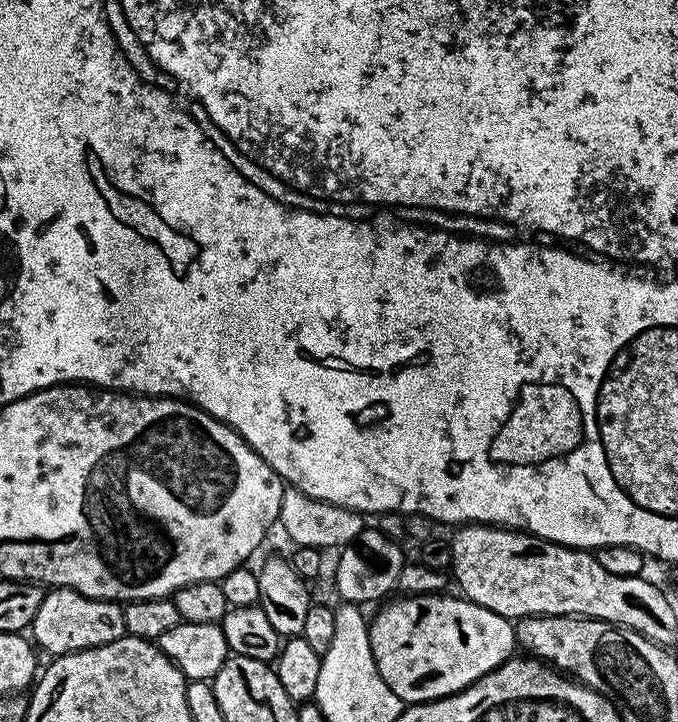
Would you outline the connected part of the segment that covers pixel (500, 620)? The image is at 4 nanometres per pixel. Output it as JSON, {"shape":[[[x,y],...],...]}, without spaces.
{"shape":[[[401,595],[400,600],[389,599],[381,603],[376,608],[381,607],[376,617],[371,617],[368,625],[370,650],[374,650],[378,674],[382,674],[386,686],[390,686],[390,690],[394,690],[405,705],[427,704],[430,700],[441,700],[443,696],[452,696],[463,688],[469,688],[475,680],[490,674],[499,664],[506,663],[517,651],[513,621],[494,614],[494,610],[486,610],[486,606],[478,606],[473,600],[465,600],[463,595],[448,595]]]}

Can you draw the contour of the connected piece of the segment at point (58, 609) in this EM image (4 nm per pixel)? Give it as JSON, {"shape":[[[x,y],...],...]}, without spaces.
{"shape":[[[73,588],[45,591],[42,604],[38,606],[30,625],[30,636],[35,647],[41,653],[49,652],[52,658],[90,650],[94,646],[106,646],[106,642],[118,642],[118,638],[126,633],[124,609],[117,601],[90,598],[86,594],[78,594],[78,590]]]}

